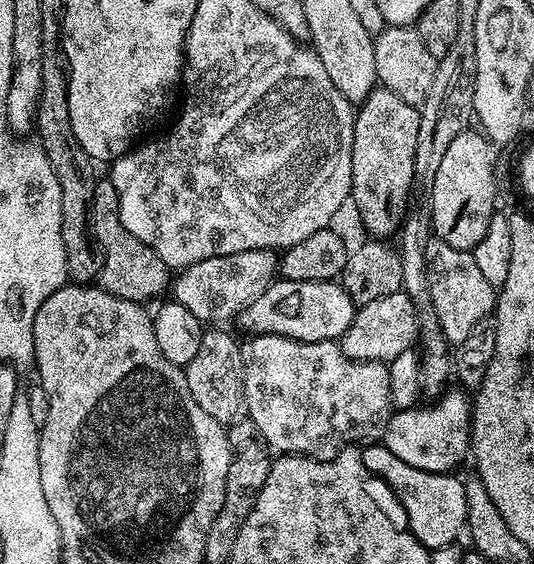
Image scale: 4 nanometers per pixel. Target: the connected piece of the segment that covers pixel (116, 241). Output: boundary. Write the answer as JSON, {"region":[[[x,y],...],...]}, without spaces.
{"region":[[[100,178],[92,186],[92,202],[88,206],[90,231],[104,261],[98,281],[99,287],[123,300],[149,302],[170,288],[170,269],[150,246],[127,232],[120,221],[120,207],[111,179]]]}

